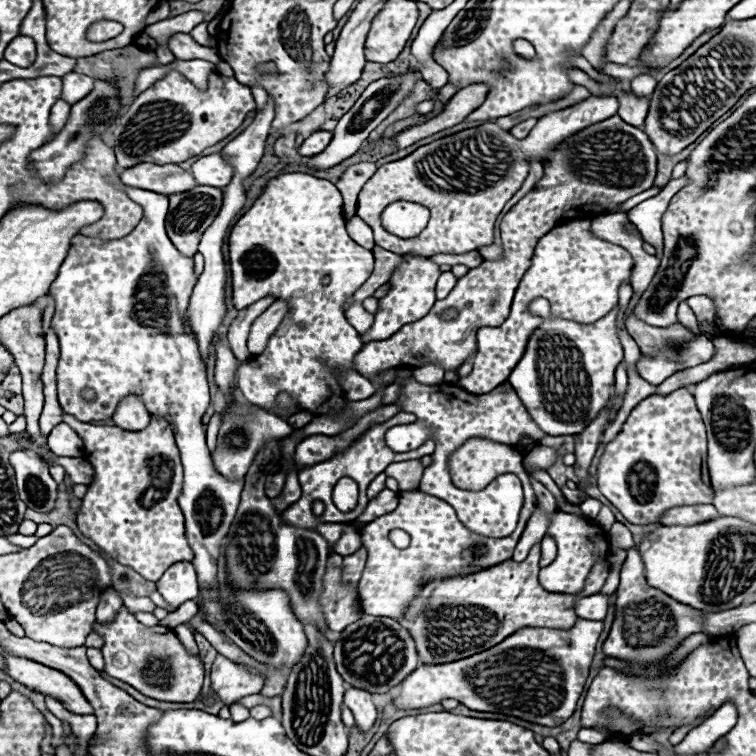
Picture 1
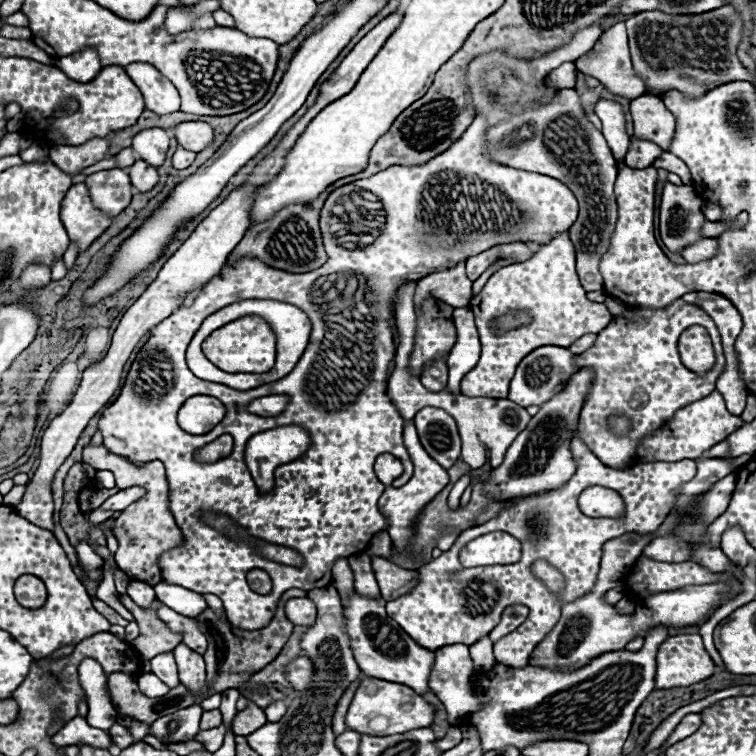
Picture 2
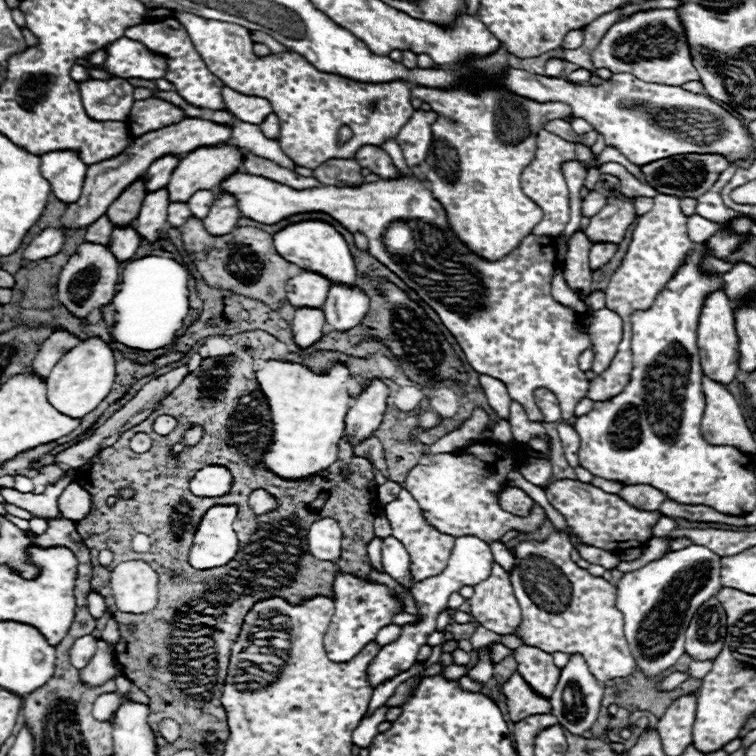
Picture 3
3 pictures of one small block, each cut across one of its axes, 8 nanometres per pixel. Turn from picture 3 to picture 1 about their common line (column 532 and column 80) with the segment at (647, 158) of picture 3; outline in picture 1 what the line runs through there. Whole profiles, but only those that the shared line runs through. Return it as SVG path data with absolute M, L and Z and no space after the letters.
M70 72L66 76L62 76L62 98L66 102L80 102L84 96L88 96L94 88L94 80L84 76L84 74L78 74L78 72Z

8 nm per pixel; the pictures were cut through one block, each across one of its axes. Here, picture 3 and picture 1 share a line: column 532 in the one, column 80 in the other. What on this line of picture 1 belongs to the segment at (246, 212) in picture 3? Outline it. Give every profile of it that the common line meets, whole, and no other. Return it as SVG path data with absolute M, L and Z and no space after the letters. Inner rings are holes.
M124 184L121 188L136 204L144 208L140 224L118 240L100 240L82 234L74 236L72 246L60 266L58 278L50 286L56 302L52 324L60 342L58 400L64 412L74 414L78 420L100 422L110 420L126 396L138 396L144 402L150 418L164 418L170 422L184 466L184 488L178 502L186 518L186 538L194 550L192 564L196 566L200 588L206 590L216 584L218 548L238 510L244 482L228 482L222 478L214 470L210 452L206 448L206 436L200 422L210 402L206 366L200 356L196 336L188 330L184 318L198 276L194 274L192 258L184 258L166 236L164 222L168 212L168 198L164 198L164 194L148 194L148 190L136 190ZM84 388L92 388L96 392L94 402L82 400L80 392Z

